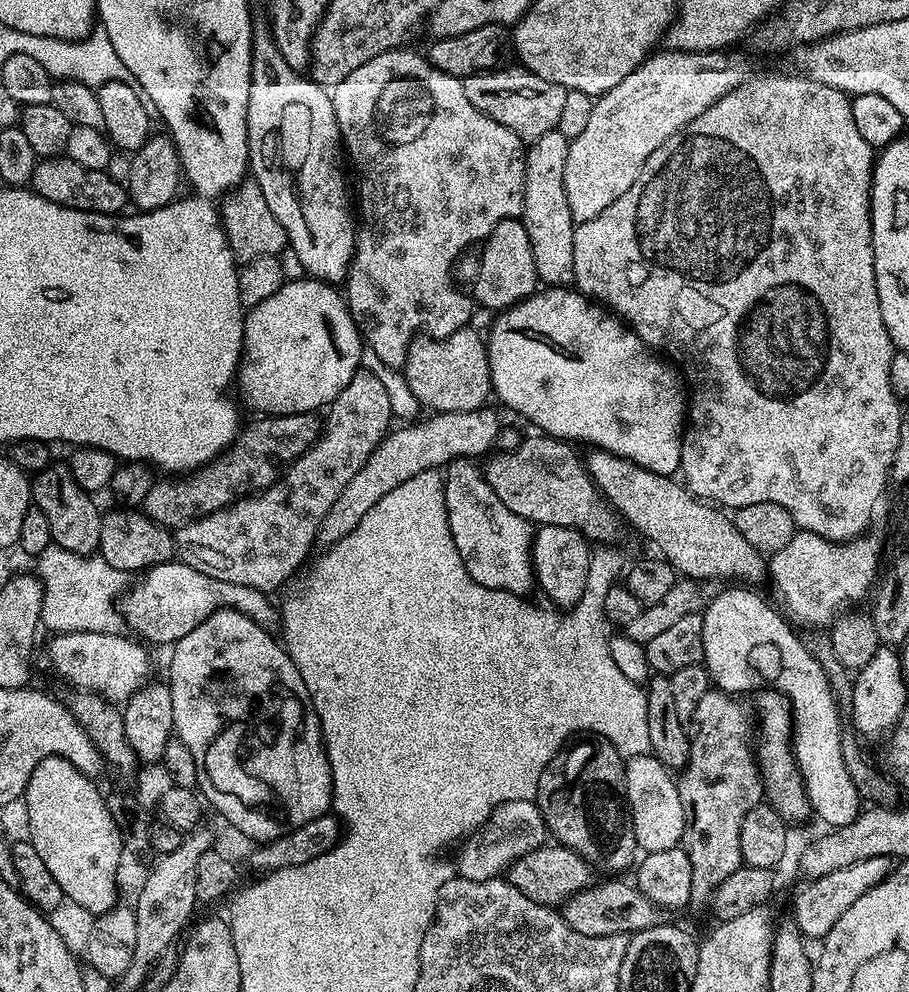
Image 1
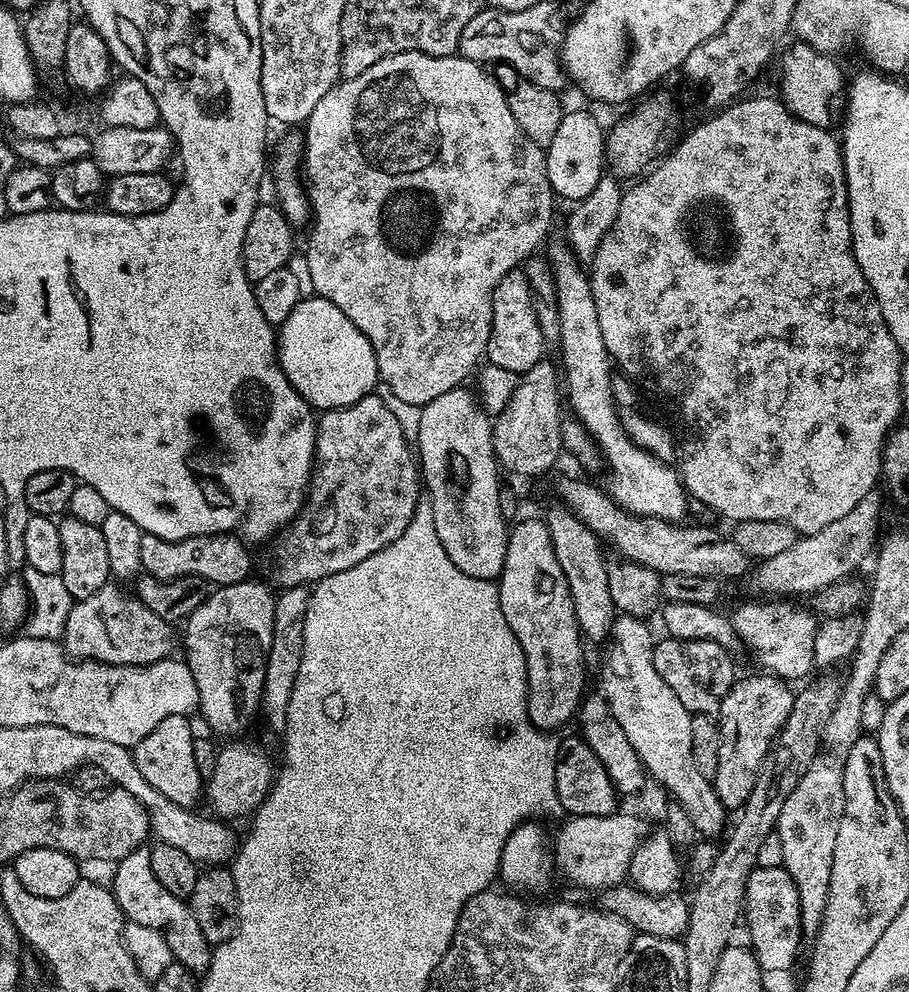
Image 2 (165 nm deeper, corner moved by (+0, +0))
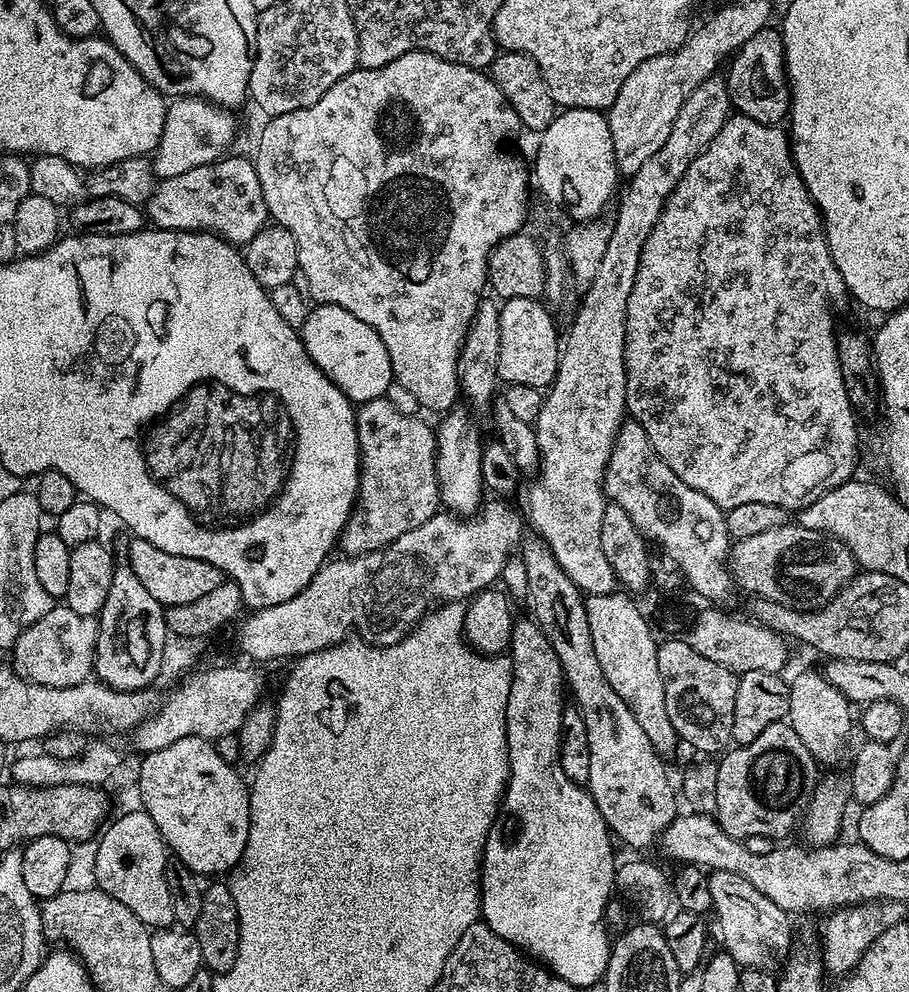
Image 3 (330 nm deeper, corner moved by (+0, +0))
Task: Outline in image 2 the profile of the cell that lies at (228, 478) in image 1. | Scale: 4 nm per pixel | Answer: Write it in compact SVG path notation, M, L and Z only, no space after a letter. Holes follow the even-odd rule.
M217 532L212 536L191 536L185 540L163 540L157 536L147 534L142 538L142 554L140 555L141 569L147 575L158 578L159 580L178 580L182 576L197 576L202 578L209 585L223 586L225 584L237 584L249 579L252 568L252 560L248 557L249 549L245 541L239 535L227 532Z

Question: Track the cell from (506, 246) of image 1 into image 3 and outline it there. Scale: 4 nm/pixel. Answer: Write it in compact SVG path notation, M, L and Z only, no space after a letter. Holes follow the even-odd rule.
M516 296L505 299L499 305L498 374L505 385L534 386L544 390L554 382L560 361L562 336L556 333L551 314L540 304L539 299Z

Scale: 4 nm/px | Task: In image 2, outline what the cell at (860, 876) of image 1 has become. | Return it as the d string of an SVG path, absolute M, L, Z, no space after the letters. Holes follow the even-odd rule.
M782 866L753 868L744 887L742 916L745 921L748 919L750 947L761 969L768 974L786 971L795 962L802 941L798 886L794 886L794 878L790 878L788 871Z

